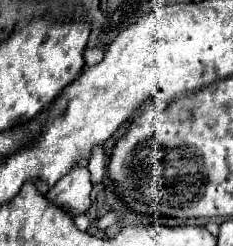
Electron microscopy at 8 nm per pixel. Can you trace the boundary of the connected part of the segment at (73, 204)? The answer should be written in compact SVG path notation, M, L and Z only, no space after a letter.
M73 166L63 178L57 180L57 184L49 190L47 198L53 204L67 206L71 212L85 212L91 202L89 194L91 194L89 170Z

